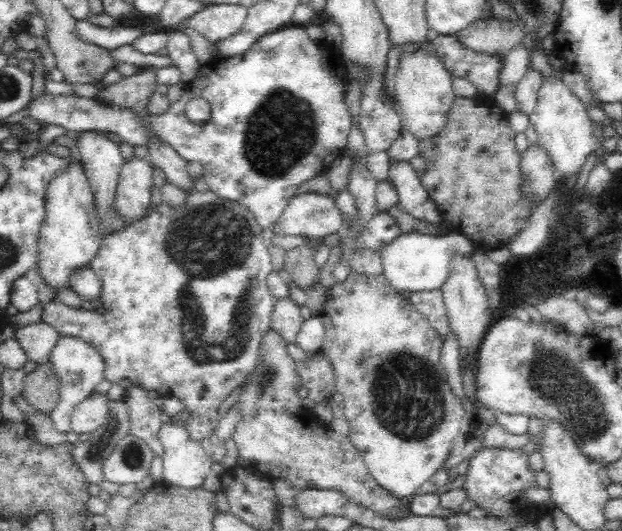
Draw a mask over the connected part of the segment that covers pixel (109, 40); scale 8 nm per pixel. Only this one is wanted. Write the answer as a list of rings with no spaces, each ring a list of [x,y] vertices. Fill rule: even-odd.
[[[76,20],[77,33],[81,39],[105,48],[109,51],[125,46],[125,44],[132,44],[132,42],[139,38],[143,32],[147,32],[143,26],[121,24],[115,27],[101,28],[100,26],[93,26],[84,20]]]

